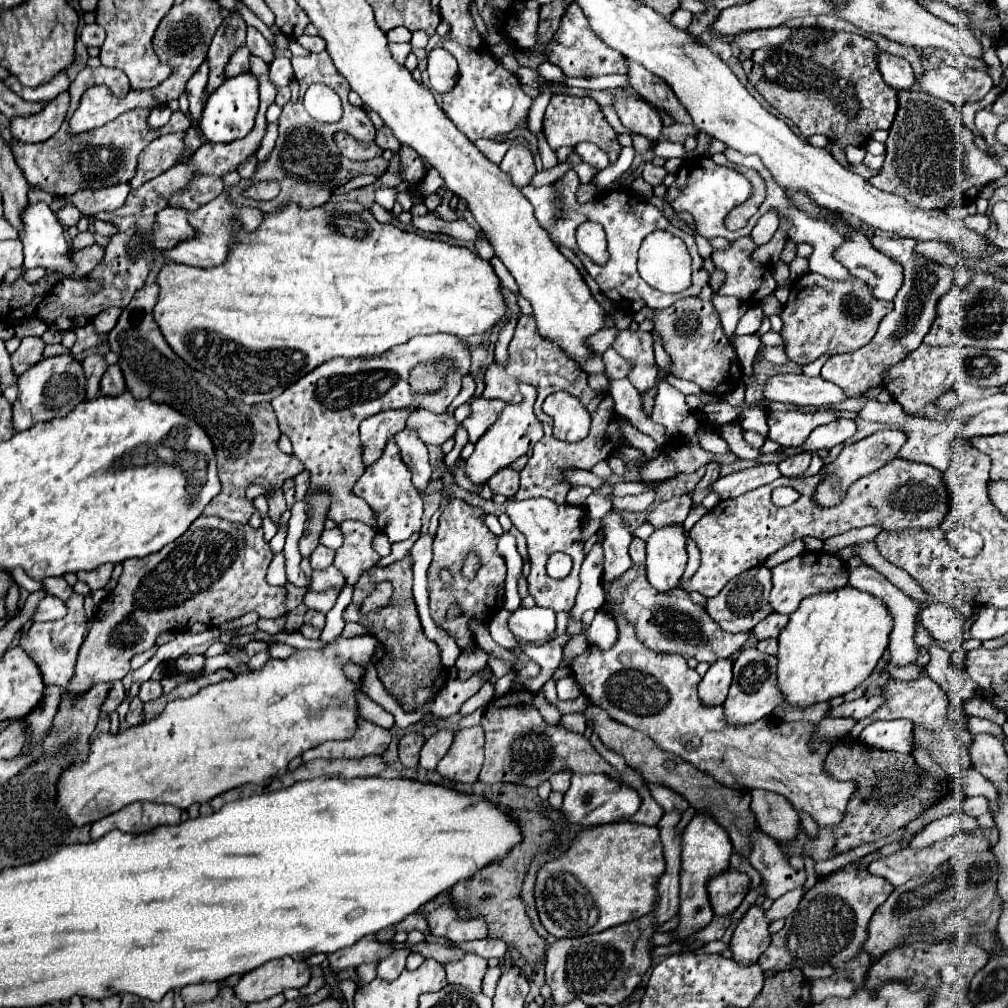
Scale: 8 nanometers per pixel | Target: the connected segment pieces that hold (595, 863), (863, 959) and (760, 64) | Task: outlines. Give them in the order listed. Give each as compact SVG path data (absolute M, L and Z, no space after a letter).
M614 822L582 830L562 856L544 864L538 872L534 896L538 916L544 928L556 938L578 938L646 916L658 906L656 884L662 872L666 870L662 850L664 848L660 842L660 832L656 826L636 822Z
M854 864L844 866L840 872L832 874L826 880L818 880L814 888L810 888L804 898L800 900L798 908L792 912L794 916L786 918L784 928L772 936L770 946L766 948L766 952L760 956L758 964L760 968L764 968L764 972L768 970L788 970L788 968L804 968L804 966L832 966L834 974L830 976L830 990L828 996L838 996L838 998L850 998L854 988L862 988L864 980L866 980L866 972L870 970L872 964L872 956L868 956L868 952L864 952L864 942L868 936L868 924L872 914L876 912L876 908L880 904L886 902L888 894L894 890L892 884L888 884L886 878L882 876L874 876L866 870L866 866L856 868Z
M800 26L792 30L790 42L796 46L796 50L778 50L764 60L756 60L748 82L764 96L764 100L768 100L770 106L774 106L788 120L792 120L800 128L802 136L824 134L834 148L842 148L846 144L864 146L870 138L870 132L874 132L876 128L890 128L898 102L894 88L890 88L882 80L882 74L876 68L876 54L880 50L874 40L850 32L824 30L818 26Z

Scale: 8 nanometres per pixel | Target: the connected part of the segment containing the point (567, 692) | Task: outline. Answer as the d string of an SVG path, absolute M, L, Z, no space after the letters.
M564 676L564 678L556 680L556 688L558 688L560 700L576 700L580 696L580 688L572 676Z

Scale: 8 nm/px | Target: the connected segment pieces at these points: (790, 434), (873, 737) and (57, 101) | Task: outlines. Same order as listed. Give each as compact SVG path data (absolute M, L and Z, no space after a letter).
M766 412L770 438L782 446L802 446L816 426L828 424L834 418L834 412Z
M894 720L894 722L874 722L862 730L860 740L872 748L884 748L894 752L910 752L914 734L908 720Z
M62 92L58 94L52 102L48 102L42 112L34 114L34 116L18 116L12 118L12 136L16 140L24 140L24 142L44 142L48 140L54 132L58 132L60 124L66 118L66 110L70 104L70 94Z

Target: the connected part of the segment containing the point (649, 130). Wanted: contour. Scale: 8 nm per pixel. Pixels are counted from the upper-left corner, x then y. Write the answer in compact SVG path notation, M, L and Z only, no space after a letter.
M616 94L614 100L616 100L616 114L628 130L646 136L648 140L660 138L662 120L660 120L658 112L646 100L626 98L622 94Z

